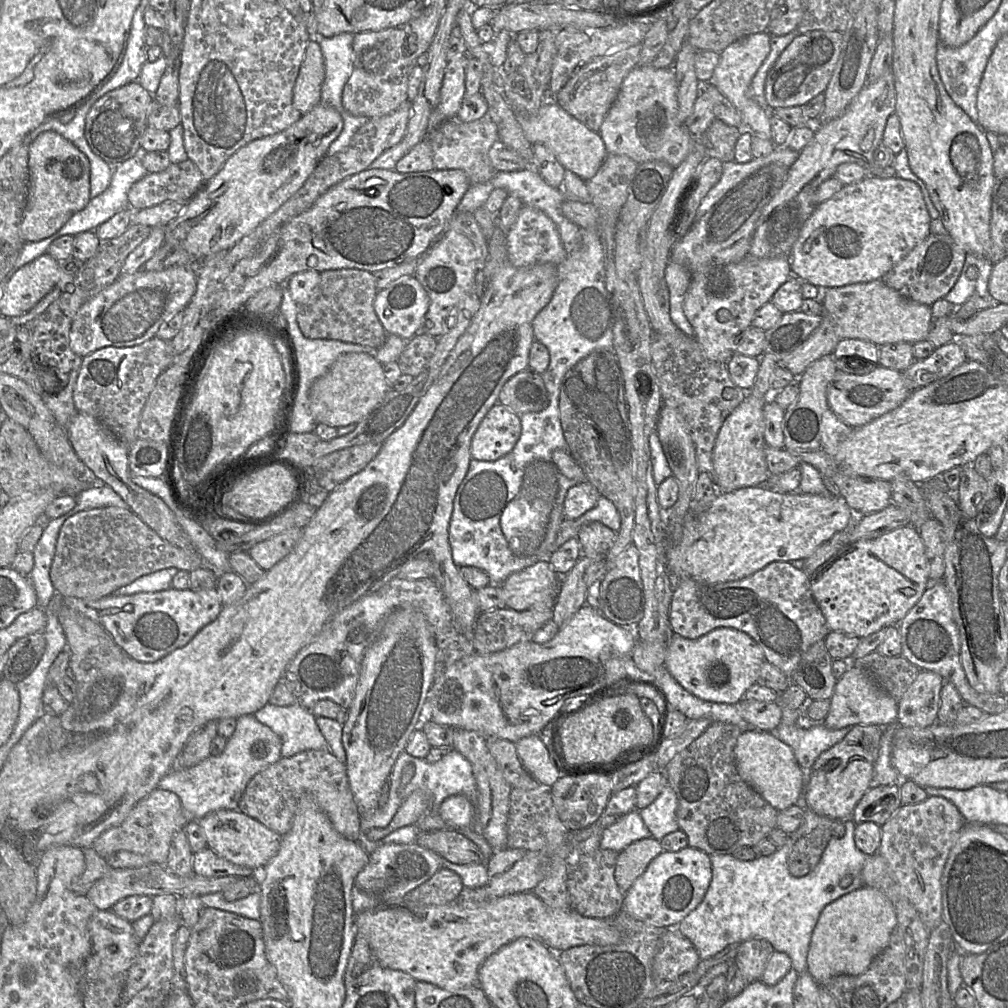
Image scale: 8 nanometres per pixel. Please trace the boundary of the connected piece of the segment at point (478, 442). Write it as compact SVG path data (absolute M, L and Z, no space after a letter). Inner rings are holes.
M497 402L486 413L472 437L471 458L495 461L514 448L520 435L520 415Z

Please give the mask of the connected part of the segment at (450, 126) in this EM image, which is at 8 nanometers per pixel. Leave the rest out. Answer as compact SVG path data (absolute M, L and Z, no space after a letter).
M487 115L473 122L462 122L452 118L428 132L428 141L433 152L434 166L438 170L460 169L464 171L472 185L489 181L496 173L490 165L488 152L498 145L499 136L496 124Z

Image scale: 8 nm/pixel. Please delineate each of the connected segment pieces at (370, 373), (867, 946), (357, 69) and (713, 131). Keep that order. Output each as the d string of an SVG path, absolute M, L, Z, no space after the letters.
M345 353L319 377L309 391L310 412L317 424L340 428L364 419L391 390L384 376L383 365L373 353Z
M863 885L843 895L825 906L818 918L808 950L808 973L820 986L836 975L864 973L873 959L888 946L897 923L893 904L881 891Z
M407 27L357 33L354 35L352 47L354 68L342 93L345 110L354 116L370 119L390 114L409 102L408 80L417 64L417 58L413 58L417 41L414 34L408 33Z
M715 119L702 135L707 157L718 158L723 163L735 160L735 148L740 131L720 119Z

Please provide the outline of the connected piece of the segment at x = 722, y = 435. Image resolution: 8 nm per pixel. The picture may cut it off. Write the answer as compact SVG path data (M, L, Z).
M747 392L745 399L726 418L719 430L712 452L719 493L728 493L744 487L765 486L770 476L765 459L763 419L765 404L766 399L759 399Z

